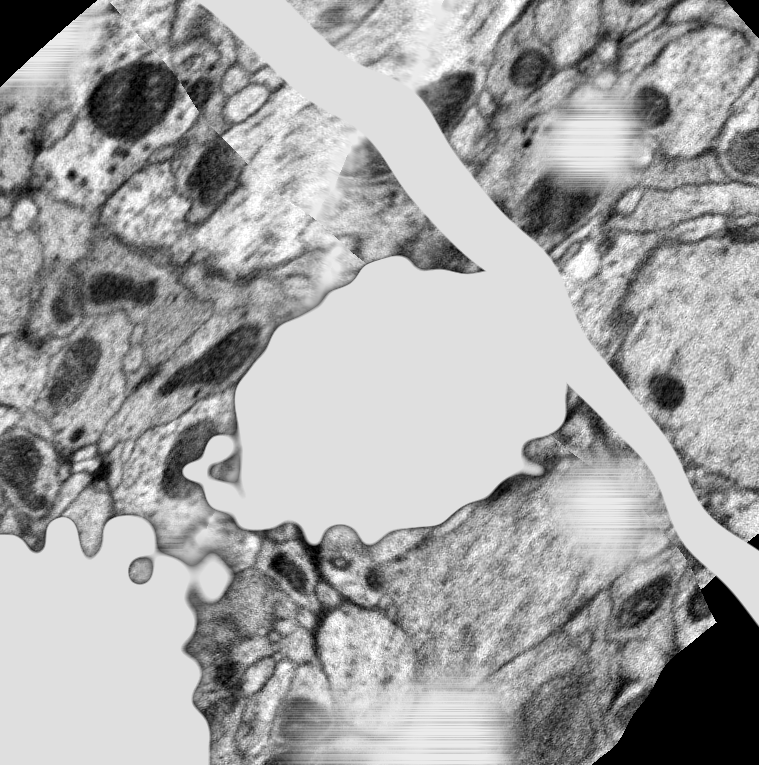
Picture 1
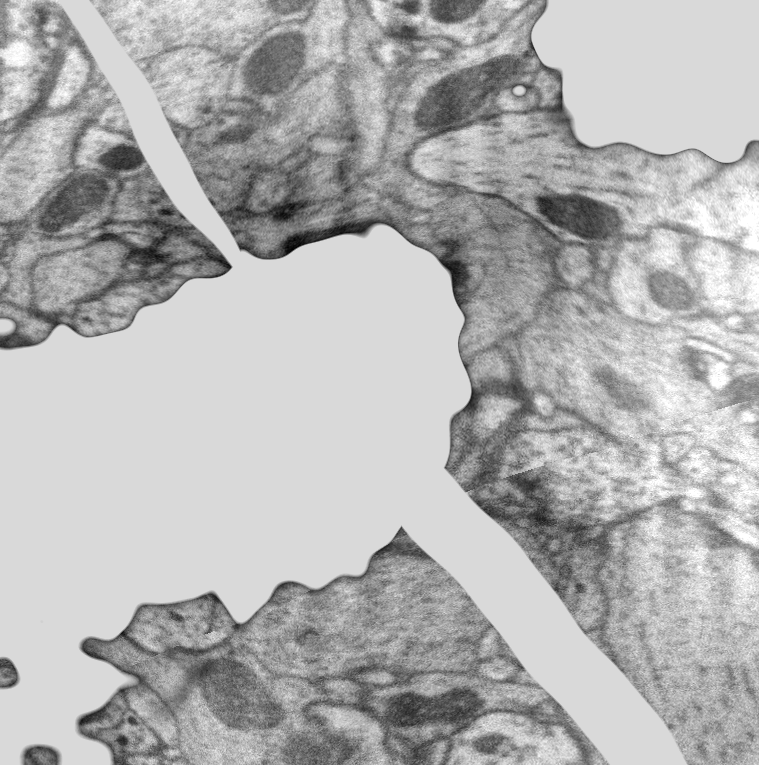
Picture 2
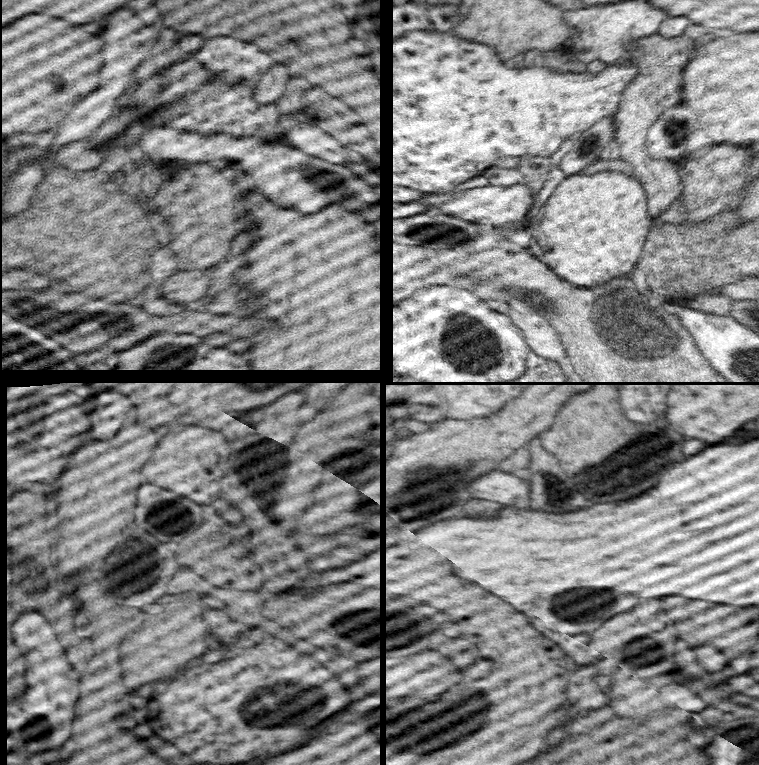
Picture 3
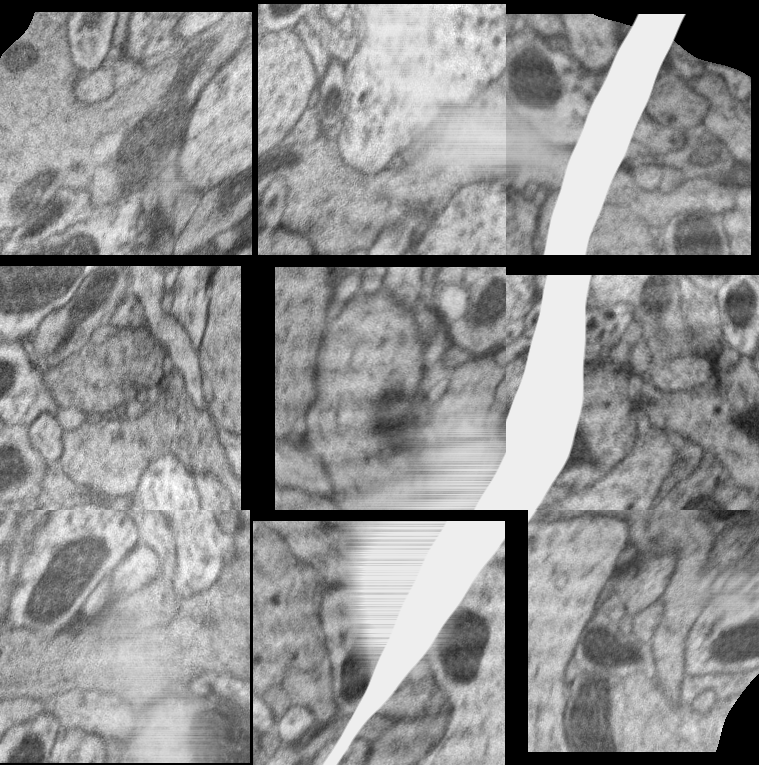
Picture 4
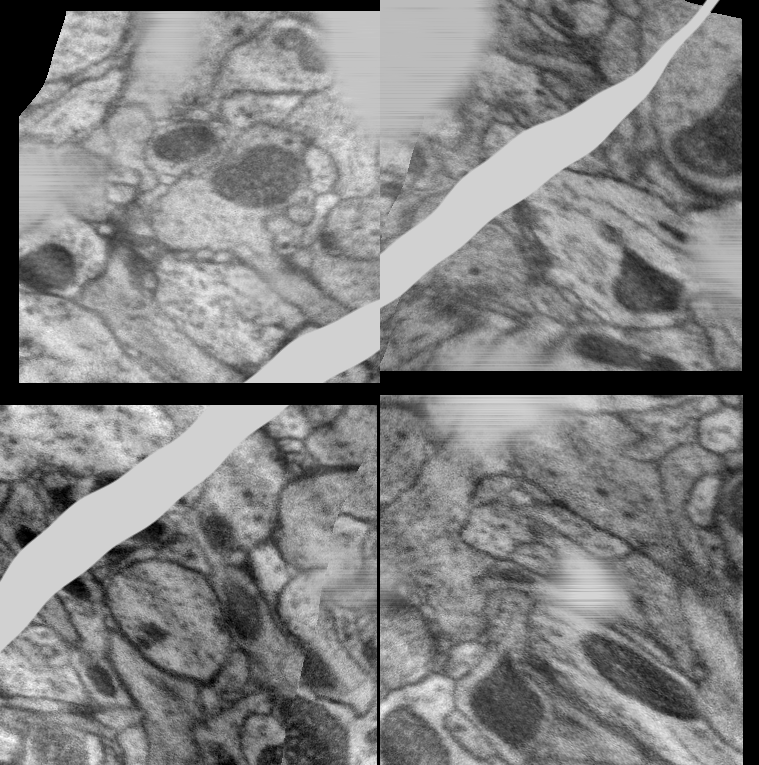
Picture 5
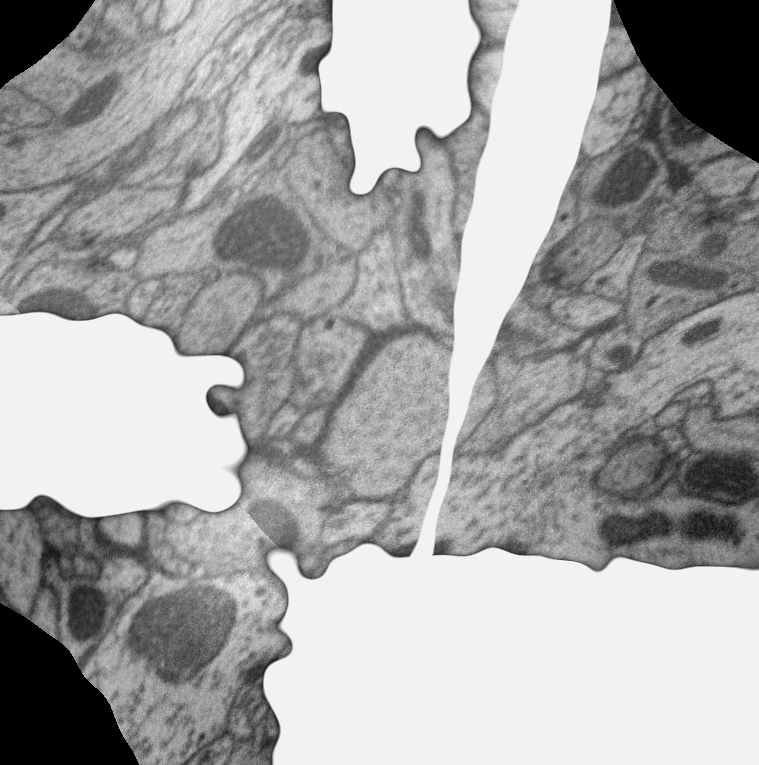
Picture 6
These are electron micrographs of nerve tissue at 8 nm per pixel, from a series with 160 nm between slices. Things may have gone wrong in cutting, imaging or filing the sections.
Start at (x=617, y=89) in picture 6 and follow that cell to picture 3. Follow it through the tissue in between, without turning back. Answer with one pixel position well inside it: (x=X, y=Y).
(x=675, y=695)

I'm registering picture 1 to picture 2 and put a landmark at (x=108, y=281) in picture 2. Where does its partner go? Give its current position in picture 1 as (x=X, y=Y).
(x=112, y=501)

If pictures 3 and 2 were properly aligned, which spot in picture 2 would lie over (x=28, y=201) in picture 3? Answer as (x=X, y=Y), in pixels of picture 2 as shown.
(x=362, y=589)

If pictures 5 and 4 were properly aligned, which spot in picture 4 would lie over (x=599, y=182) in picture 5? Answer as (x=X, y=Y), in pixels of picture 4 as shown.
(x=584, y=602)

